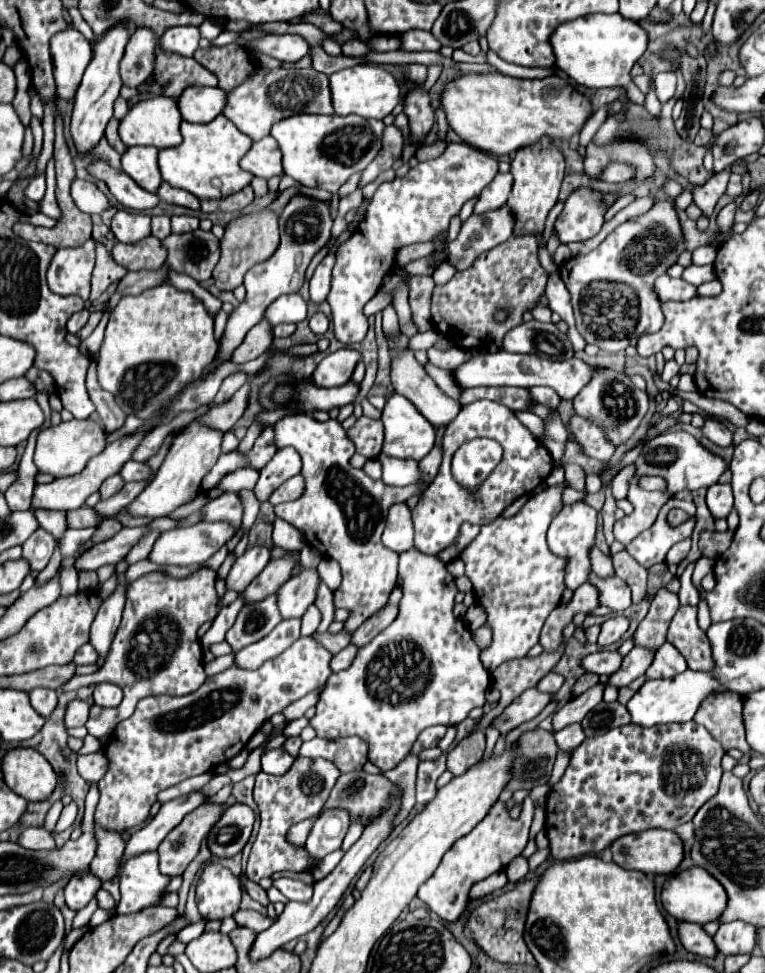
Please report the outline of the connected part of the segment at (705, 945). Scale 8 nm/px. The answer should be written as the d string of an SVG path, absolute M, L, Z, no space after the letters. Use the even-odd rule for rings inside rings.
M680 923L678 933L680 933L680 941L686 947L686 951L690 951L698 957L716 957L718 955L714 939L700 925Z

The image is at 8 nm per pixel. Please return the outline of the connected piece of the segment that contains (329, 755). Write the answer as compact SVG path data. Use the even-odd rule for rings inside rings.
M314 737L312 741L302 743L300 757L308 757L308 759L324 757L332 761L342 773L350 773L350 771L360 771L362 765L368 761L366 751L368 751L366 743L358 737L346 737L334 741Z

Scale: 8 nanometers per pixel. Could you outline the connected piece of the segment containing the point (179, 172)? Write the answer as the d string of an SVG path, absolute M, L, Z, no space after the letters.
M218 115L206 125L182 121L180 133L184 141L178 147L162 149L158 155L162 179L168 181L172 187L190 191L198 199L218 199L250 185L254 175L244 171L238 163L252 147L252 139L248 139L228 117Z

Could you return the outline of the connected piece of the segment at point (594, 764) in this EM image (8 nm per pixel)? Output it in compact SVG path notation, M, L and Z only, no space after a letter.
M694 721L668 723L650 729L628 723L612 729L606 735L584 739L572 753L570 765L562 779L552 787L546 801L546 833L556 861L570 861L584 855L596 855L610 843L628 833L646 829L676 829L690 821L696 811L716 795L722 777L720 759L724 749L712 735Z

